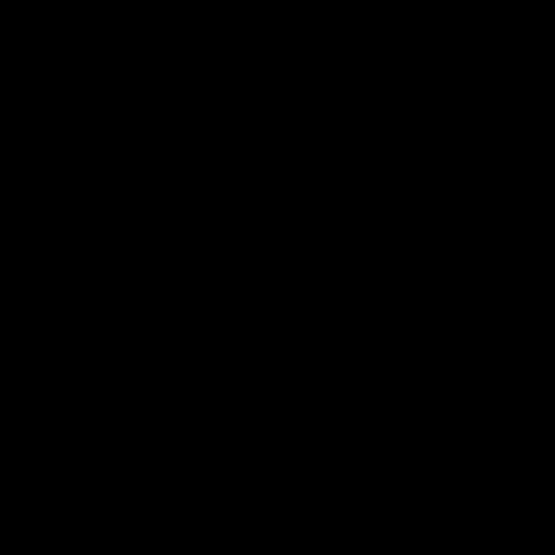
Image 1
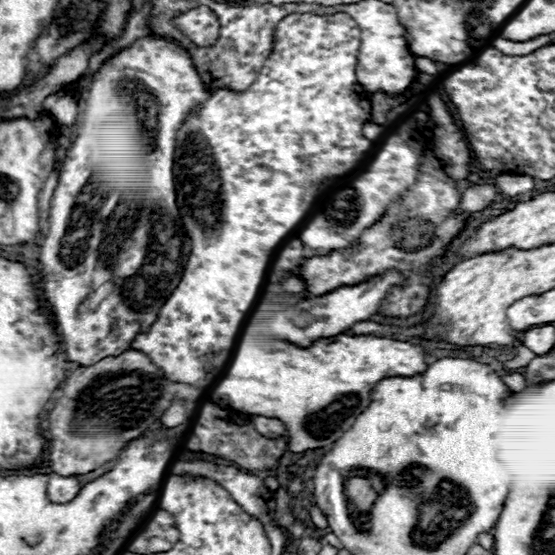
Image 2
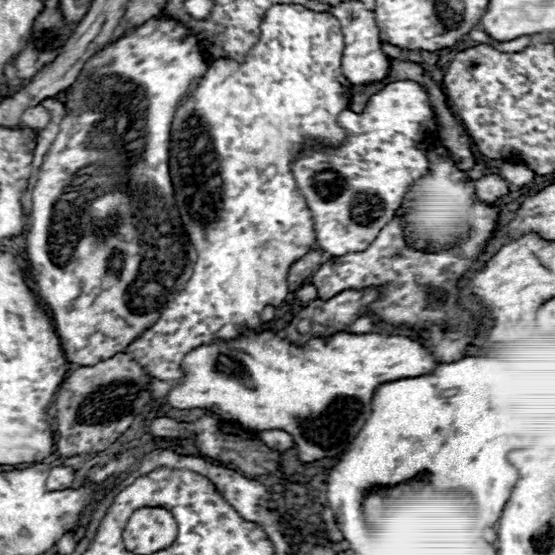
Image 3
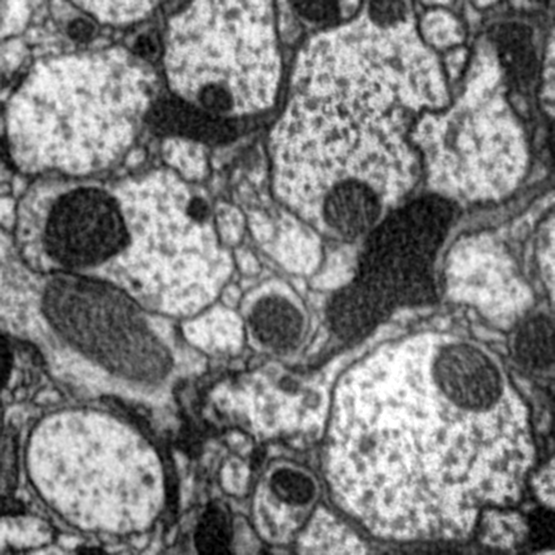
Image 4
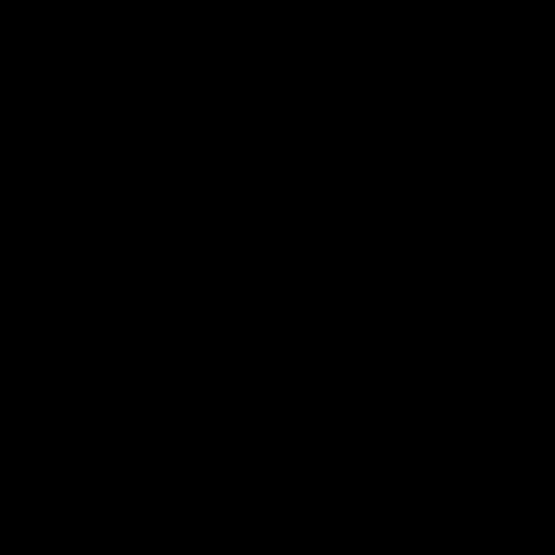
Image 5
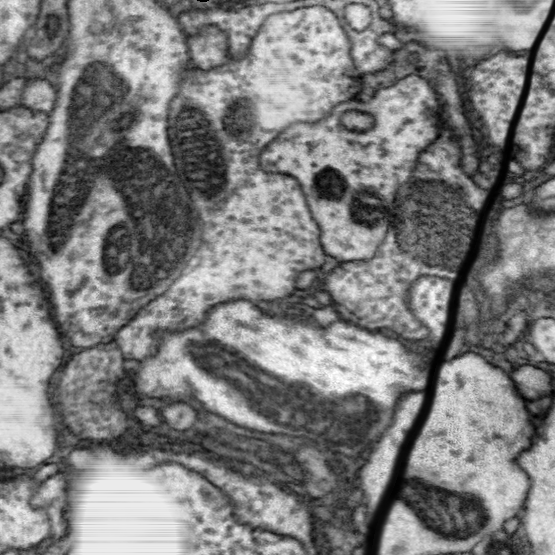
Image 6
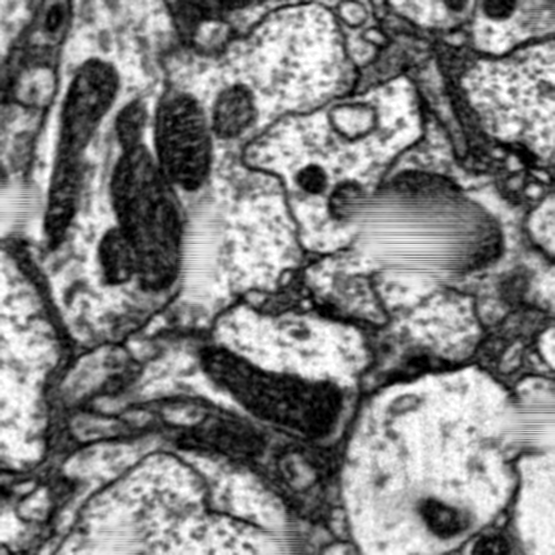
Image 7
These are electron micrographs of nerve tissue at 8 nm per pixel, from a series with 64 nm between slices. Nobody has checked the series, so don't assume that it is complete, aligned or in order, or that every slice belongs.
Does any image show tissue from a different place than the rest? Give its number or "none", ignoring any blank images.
4

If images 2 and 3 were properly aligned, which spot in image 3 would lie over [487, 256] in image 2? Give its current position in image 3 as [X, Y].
[508, 253]

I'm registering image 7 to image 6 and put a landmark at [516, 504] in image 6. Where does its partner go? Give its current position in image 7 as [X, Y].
[503, 507]

